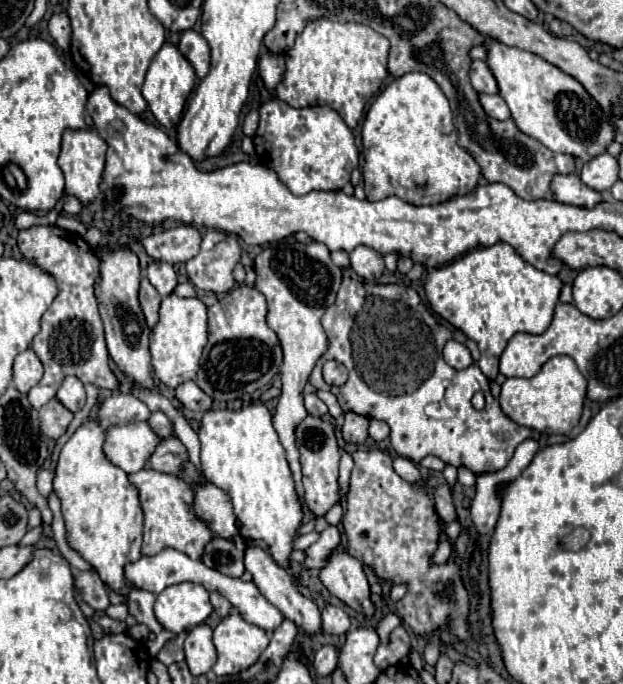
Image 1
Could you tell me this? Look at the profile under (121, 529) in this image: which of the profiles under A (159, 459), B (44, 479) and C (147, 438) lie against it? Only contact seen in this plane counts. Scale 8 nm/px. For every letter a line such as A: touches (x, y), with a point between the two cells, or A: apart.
A: apart
B: touches (52, 481)
C: touches (107, 459)

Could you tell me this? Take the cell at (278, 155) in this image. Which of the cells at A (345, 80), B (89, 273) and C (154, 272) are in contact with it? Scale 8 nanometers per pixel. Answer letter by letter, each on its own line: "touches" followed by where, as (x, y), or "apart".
A: touches (317, 105)
B: apart
C: apart

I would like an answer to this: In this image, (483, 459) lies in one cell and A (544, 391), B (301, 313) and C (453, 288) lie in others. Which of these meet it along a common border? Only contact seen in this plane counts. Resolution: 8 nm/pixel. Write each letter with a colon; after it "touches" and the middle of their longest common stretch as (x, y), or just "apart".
A: touches (512, 418)
B: touches (326, 337)
C: touches (479, 352)

